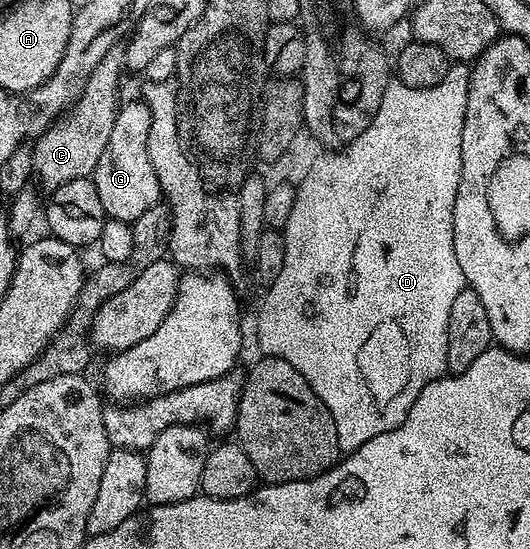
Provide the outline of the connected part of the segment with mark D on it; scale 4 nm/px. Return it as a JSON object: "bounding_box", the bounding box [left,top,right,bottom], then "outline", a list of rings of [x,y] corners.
{"bounding_box":[255,63,471,454],"outline":[[[463,63],[452,64],[448,68],[445,79],[441,83],[434,85],[432,89],[409,87],[404,81],[391,79],[388,86],[385,87],[385,95],[381,95],[381,107],[377,107],[375,118],[369,123],[369,127],[365,127],[365,131],[361,131],[361,135],[357,135],[357,139],[353,139],[349,145],[342,146],[338,151],[328,152],[331,153],[328,157],[323,157],[320,161],[312,163],[311,170],[303,177],[303,182],[298,182],[295,190],[293,211],[289,211],[289,219],[283,224],[281,232],[284,237],[285,247],[284,266],[281,267],[281,273],[266,286],[267,294],[263,297],[263,306],[260,307],[259,318],[255,321],[255,337],[259,340],[260,349],[258,352],[268,357],[285,359],[285,363],[297,367],[297,371],[301,371],[301,375],[305,375],[305,383],[309,383],[309,387],[313,387],[317,399],[321,399],[321,403],[325,403],[325,407],[329,407],[329,415],[333,415],[333,423],[337,423],[337,443],[344,454],[352,453],[357,447],[369,443],[369,439],[377,439],[377,435],[385,435],[385,431],[393,431],[397,427],[401,427],[401,423],[405,423],[405,415],[409,415],[413,403],[417,403],[417,395],[421,395],[421,391],[425,391],[425,387],[429,383],[433,383],[448,372],[449,311],[453,307],[454,301],[457,300],[457,295],[461,295],[461,291],[465,288],[461,263],[457,263],[457,251],[453,251],[453,203],[457,199],[457,187],[459,186],[461,167],[463,166],[463,160],[461,159],[461,131],[465,123],[465,111],[467,110],[470,90],[471,69]]]}

